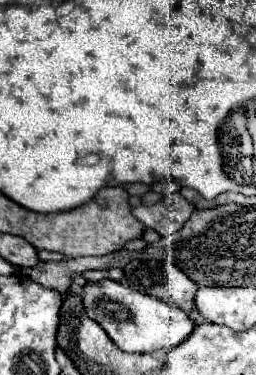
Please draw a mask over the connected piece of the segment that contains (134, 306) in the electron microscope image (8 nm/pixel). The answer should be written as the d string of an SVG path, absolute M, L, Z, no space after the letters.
M100 280L84 286L82 298L86 312L92 316L92 320L96 320L112 338L112 342L124 352L150 354L164 348L174 348L188 340L196 326L194 320L178 306L172 306L158 298L150 298L114 280Z

